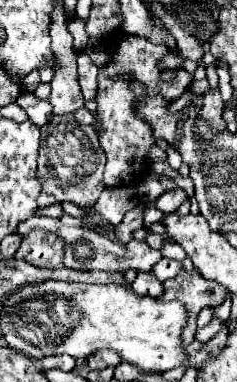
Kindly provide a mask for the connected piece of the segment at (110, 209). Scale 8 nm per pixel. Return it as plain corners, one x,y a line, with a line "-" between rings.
119,188
119,190
105,190
101,194
101,198
97,200
95,206
89,211
84,211
77,206
62,202
61,206
65,213
75,217
86,219
89,216
101,216
107,222
111,222
113,226
121,224
123,216
127,214
127,210
131,210
137,204
137,192
135,188

